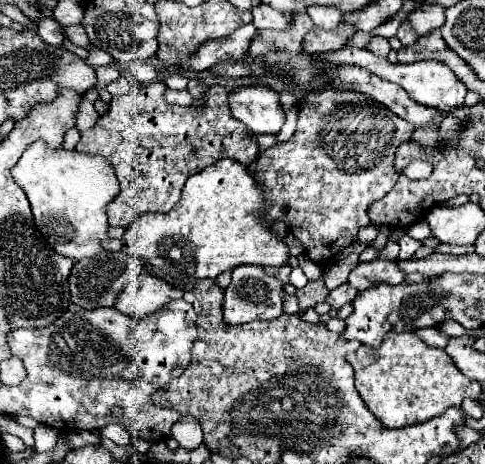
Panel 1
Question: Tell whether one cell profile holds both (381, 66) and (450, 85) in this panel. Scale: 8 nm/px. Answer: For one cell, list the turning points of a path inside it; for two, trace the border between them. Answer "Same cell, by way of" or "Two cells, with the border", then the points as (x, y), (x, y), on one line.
Same cell, by way of (398, 70), (426, 76)

